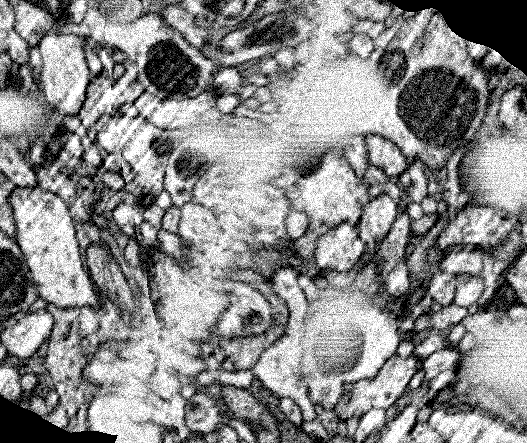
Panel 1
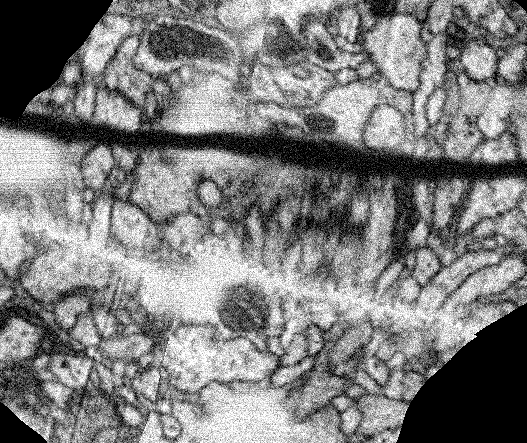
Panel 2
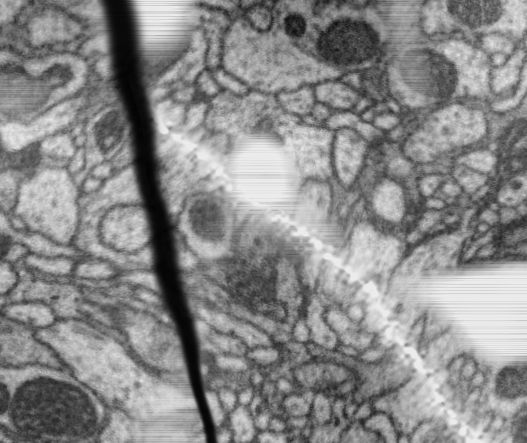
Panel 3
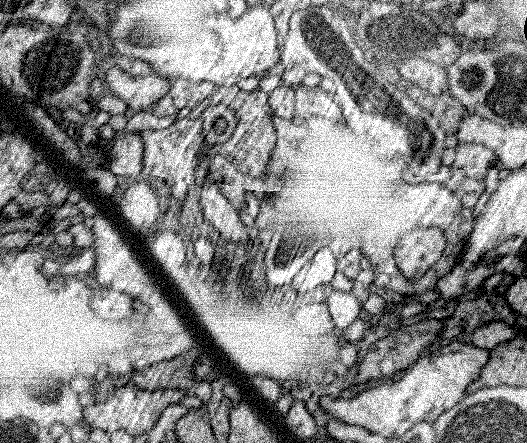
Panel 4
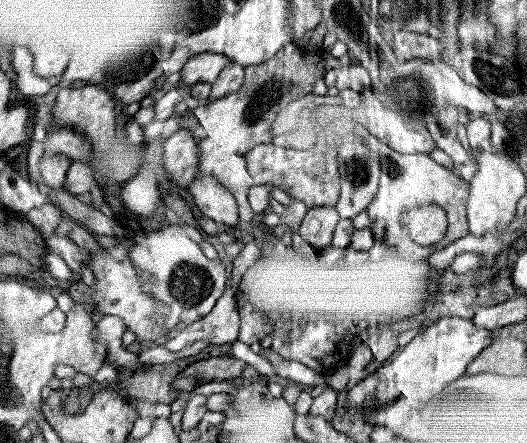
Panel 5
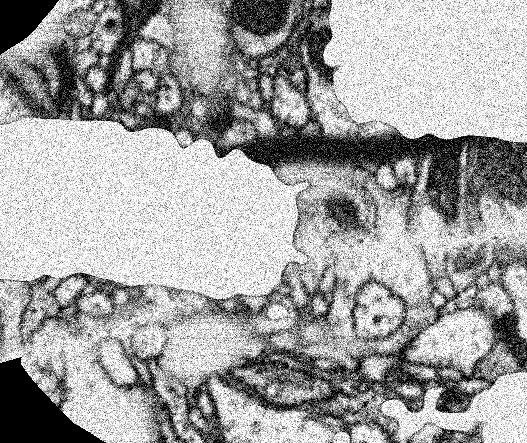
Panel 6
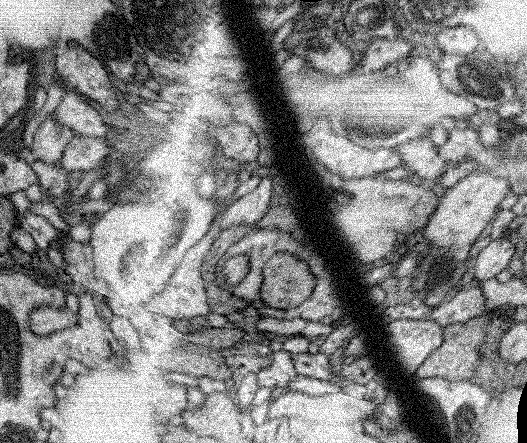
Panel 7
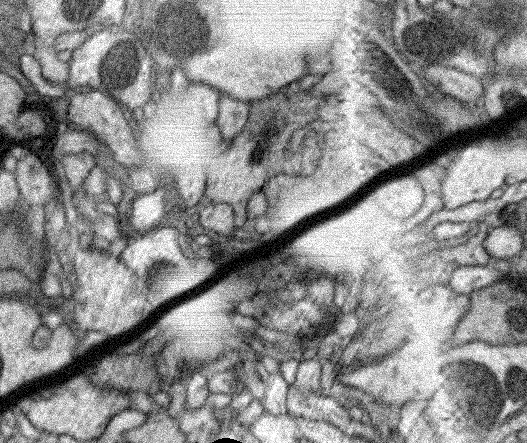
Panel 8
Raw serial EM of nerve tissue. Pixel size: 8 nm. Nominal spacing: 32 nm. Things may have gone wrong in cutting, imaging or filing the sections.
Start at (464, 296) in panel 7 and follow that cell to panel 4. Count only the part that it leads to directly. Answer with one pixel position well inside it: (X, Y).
(495, 333)

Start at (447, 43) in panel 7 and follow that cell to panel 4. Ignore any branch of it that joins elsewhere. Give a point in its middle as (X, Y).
(479, 22)

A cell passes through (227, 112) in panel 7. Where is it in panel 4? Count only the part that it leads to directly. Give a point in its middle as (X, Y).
(127, 154)

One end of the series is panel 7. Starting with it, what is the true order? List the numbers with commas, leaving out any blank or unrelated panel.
7, 1, 5, 2, 8, 3, 6, 4

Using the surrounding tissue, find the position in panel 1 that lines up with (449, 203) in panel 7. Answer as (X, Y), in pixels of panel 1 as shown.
(79, 79)

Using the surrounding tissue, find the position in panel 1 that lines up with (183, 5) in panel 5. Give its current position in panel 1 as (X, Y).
(435, 114)

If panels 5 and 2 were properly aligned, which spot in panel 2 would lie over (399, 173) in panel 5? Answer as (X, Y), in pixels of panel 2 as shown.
(334, 121)

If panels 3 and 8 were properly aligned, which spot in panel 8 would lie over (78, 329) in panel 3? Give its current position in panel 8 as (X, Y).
(430, 298)

